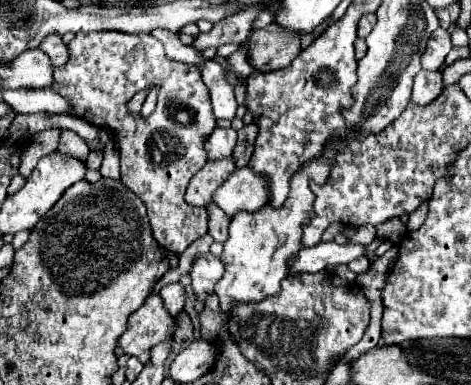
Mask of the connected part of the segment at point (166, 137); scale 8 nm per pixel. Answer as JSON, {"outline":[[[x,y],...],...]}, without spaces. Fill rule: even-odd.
{"outline":[[[78,32],[68,44],[70,60],[62,68],[54,68],[52,90],[66,98],[68,116],[82,118],[98,128],[106,126],[114,132],[114,140],[120,148],[120,180],[138,194],[150,216],[150,224],[154,230],[154,238],[166,250],[180,254],[194,240],[208,232],[208,216],[206,208],[194,208],[184,202],[184,192],[190,178],[208,162],[208,152],[204,148],[206,136],[216,128],[216,118],[212,114],[210,92],[200,78],[200,68],[184,62],[168,60],[162,48],[152,34],[126,34],[126,32]],[[160,86],[158,104],[152,116],[144,118],[140,114],[130,114],[126,102],[142,88]]]}

